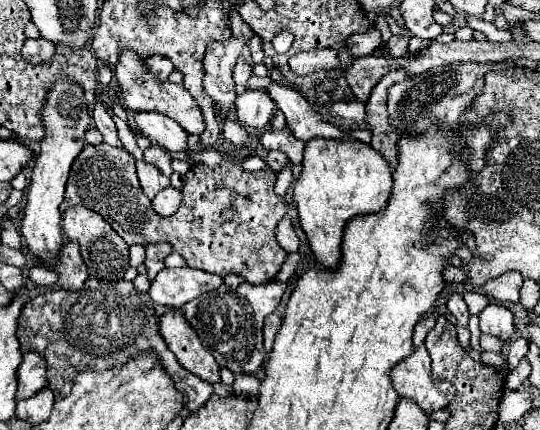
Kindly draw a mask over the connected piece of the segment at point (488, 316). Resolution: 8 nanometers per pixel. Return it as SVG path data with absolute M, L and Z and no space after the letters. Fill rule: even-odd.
M489 304L485 310L479 314L479 328L483 334L497 336L501 340L509 340L513 334L513 314L505 306Z

